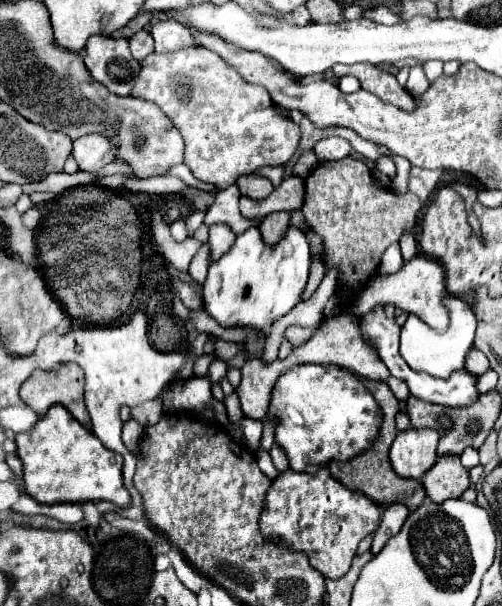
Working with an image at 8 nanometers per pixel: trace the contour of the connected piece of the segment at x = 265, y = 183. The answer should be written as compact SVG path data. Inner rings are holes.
M255 174L242 175L236 183L240 186L240 192L244 196L254 198L254 200L262 200L274 190L269 179Z

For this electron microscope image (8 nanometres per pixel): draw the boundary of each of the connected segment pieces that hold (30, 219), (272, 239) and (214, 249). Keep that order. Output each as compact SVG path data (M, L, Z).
M38 208L26 210L26 212L22 214L22 222L24 222L24 226L30 228L30 230L38 228L38 222L40 222L40 212L38 212Z
M273 212L262 218L259 230L266 244L274 246L284 236L290 226L290 212Z
M216 224L216 226L210 228L210 240L208 240L208 244L210 244L210 264L214 264L234 244L234 238L236 238L236 234L224 224Z

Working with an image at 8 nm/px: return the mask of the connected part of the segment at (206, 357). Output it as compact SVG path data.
M202 354L202 356L198 356L196 362L194 362L194 374L206 376L206 370L208 370L208 366L210 366L212 360L216 360L214 354Z

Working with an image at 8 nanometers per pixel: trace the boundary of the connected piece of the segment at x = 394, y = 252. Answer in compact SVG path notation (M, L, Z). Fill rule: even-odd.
M390 244L390 248L386 248L382 254L378 273L382 275L393 274L397 272L403 264L402 252L398 244Z

